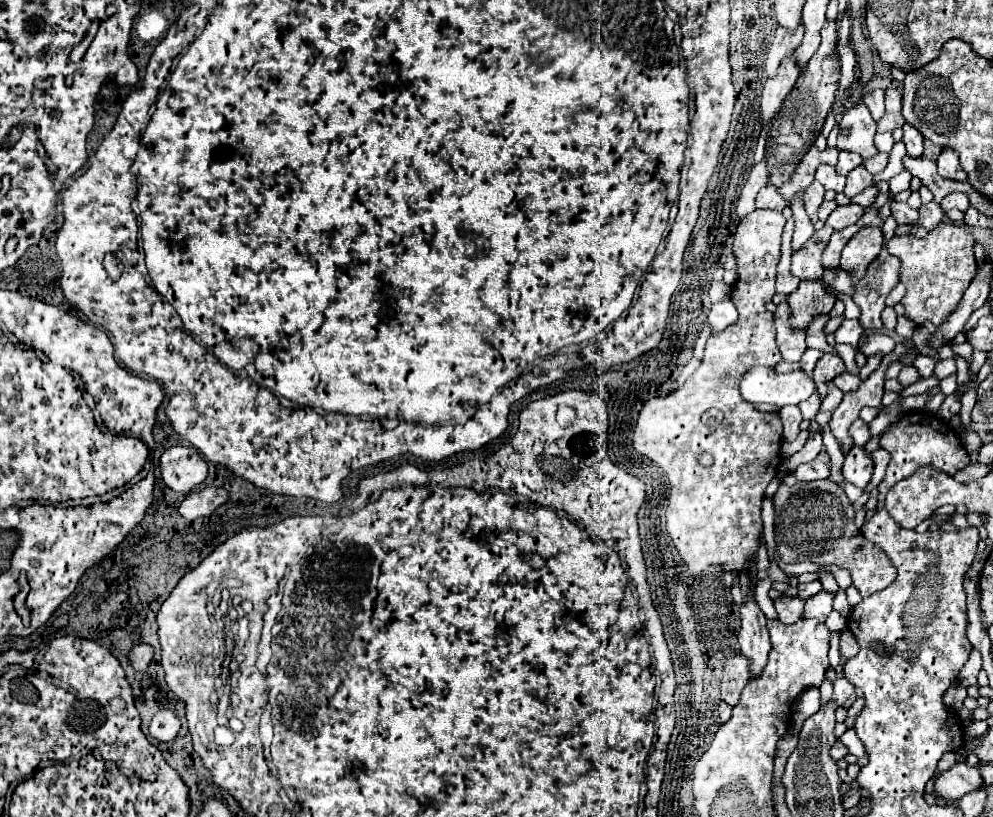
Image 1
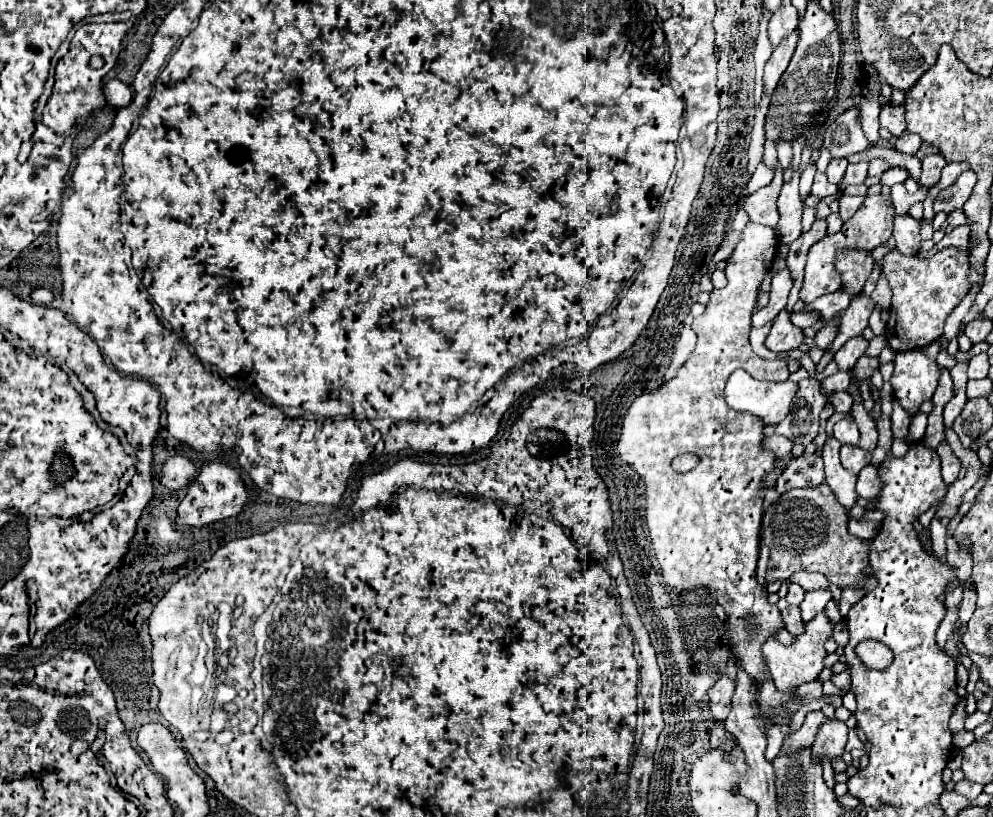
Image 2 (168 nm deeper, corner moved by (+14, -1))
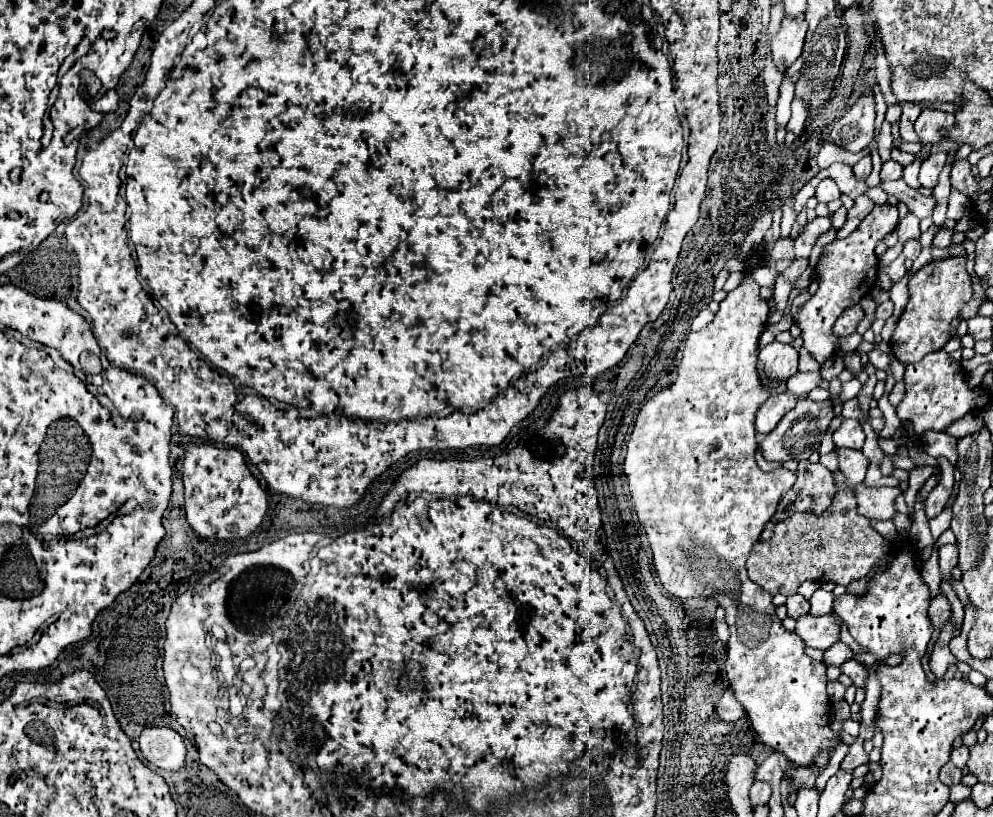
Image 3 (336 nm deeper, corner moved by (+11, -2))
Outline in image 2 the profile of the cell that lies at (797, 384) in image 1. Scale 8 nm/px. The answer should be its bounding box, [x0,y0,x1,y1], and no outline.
[724,370,798,424]

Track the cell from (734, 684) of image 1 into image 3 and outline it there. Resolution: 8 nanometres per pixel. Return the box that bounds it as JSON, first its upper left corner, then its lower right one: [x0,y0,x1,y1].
[717,689,745,723]

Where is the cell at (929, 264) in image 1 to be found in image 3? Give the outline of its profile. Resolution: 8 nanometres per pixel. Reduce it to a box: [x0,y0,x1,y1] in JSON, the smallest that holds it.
[891,257,973,365]

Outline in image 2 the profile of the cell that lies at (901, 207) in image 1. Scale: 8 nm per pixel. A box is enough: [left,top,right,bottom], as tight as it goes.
[894,216,920,254]

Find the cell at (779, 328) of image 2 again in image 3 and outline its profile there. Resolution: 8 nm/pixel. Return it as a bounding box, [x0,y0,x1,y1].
[759,341,797,381]

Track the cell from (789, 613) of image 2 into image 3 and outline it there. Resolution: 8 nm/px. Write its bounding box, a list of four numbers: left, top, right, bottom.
[795,613,841,651]

